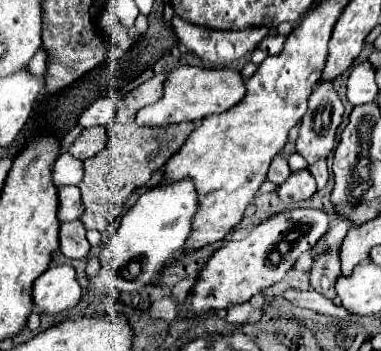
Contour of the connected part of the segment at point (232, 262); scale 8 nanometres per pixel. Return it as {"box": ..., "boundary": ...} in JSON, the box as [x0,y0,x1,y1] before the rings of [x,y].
{"box":[187,207,329,315],"boundary":[[[299,207],[271,215],[241,241],[225,243],[201,269],[197,285],[193,287],[191,305],[187,307],[189,315],[201,315],[211,309],[227,309],[229,305],[249,301],[257,291],[275,285],[295,265],[299,255],[309,251],[325,235],[327,227],[329,215],[323,209]]]}

